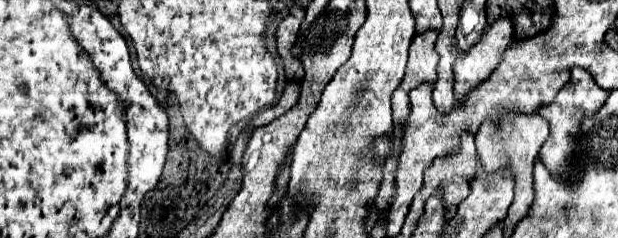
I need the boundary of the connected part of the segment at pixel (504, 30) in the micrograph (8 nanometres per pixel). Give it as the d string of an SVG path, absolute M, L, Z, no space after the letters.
M501 17L483 29L481 39L469 51L461 51L457 55L453 65L455 99L463 99L469 87L481 83L481 79L485 79L485 75L497 67L497 59L501 51L505 51L505 43L509 43L511 37L513 23L507 17Z

